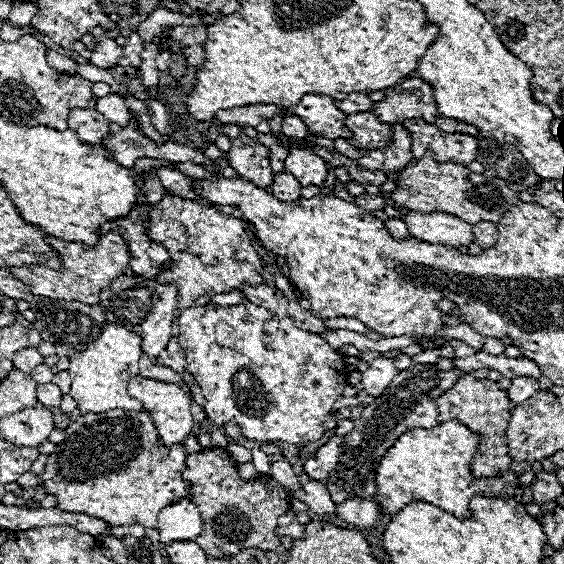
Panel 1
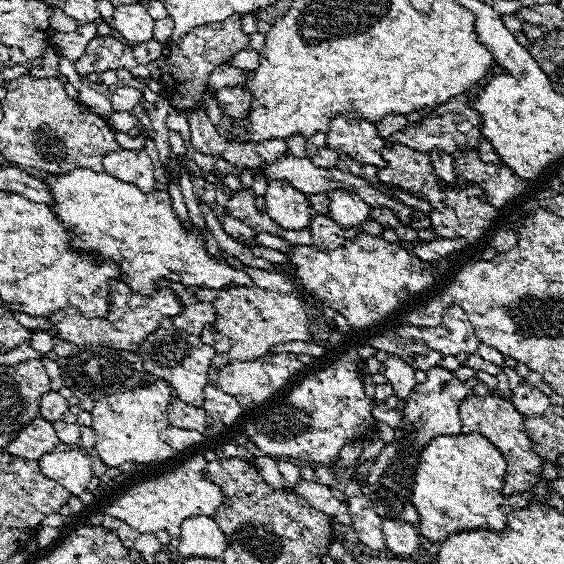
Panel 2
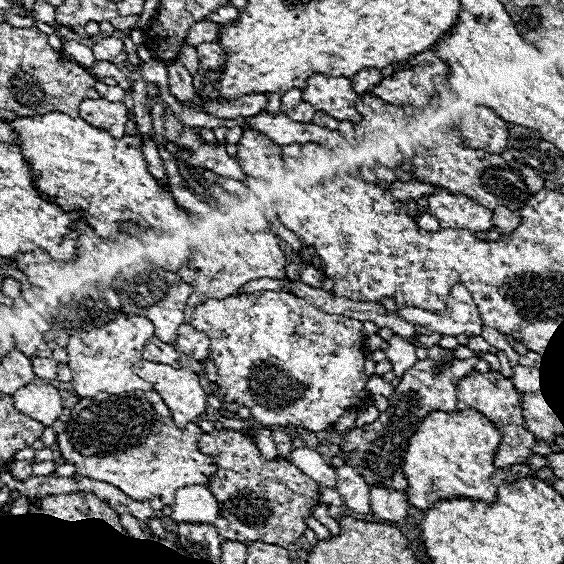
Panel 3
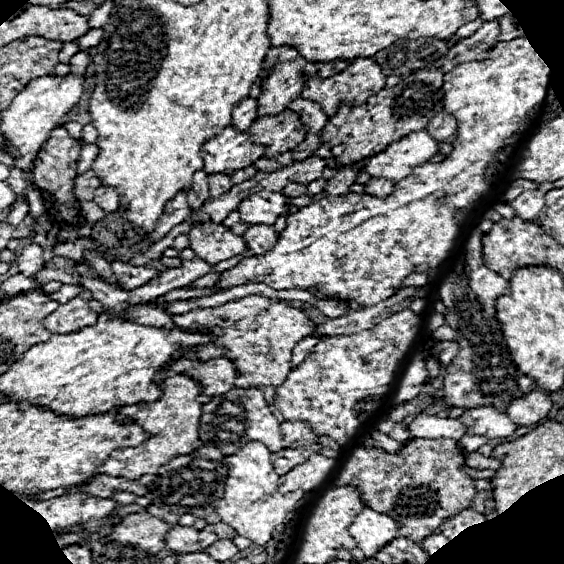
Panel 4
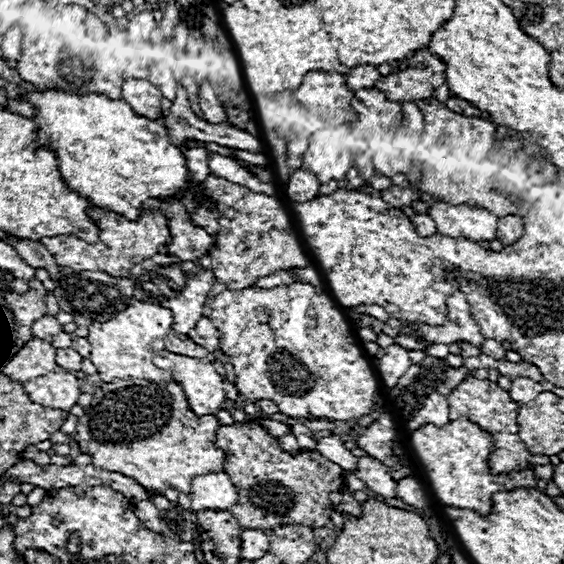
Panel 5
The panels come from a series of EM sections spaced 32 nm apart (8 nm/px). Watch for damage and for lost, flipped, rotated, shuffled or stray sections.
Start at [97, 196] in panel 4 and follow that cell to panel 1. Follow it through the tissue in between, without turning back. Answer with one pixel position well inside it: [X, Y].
[196, 55]

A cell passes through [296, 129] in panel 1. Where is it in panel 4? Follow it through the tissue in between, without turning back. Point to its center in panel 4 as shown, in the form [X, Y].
[220, 184]

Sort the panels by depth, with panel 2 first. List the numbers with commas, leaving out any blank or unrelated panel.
2, 3, 4, 5, 1

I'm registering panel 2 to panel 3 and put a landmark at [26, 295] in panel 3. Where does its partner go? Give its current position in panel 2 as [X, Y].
[57, 349]

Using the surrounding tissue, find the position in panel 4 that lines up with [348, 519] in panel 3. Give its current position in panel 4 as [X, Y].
[504, 447]

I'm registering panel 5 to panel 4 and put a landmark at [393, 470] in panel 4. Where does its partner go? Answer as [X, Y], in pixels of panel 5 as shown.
[275, 462]

